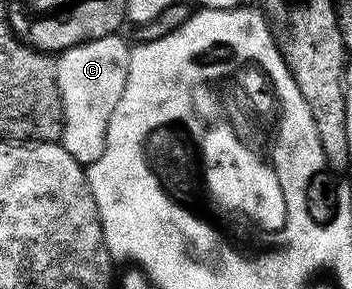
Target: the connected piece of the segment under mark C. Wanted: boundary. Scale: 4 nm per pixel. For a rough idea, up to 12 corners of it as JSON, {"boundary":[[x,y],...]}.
{"boundary":[[120,34],[56,56],[62,147],[101,156],[127,85]]}

